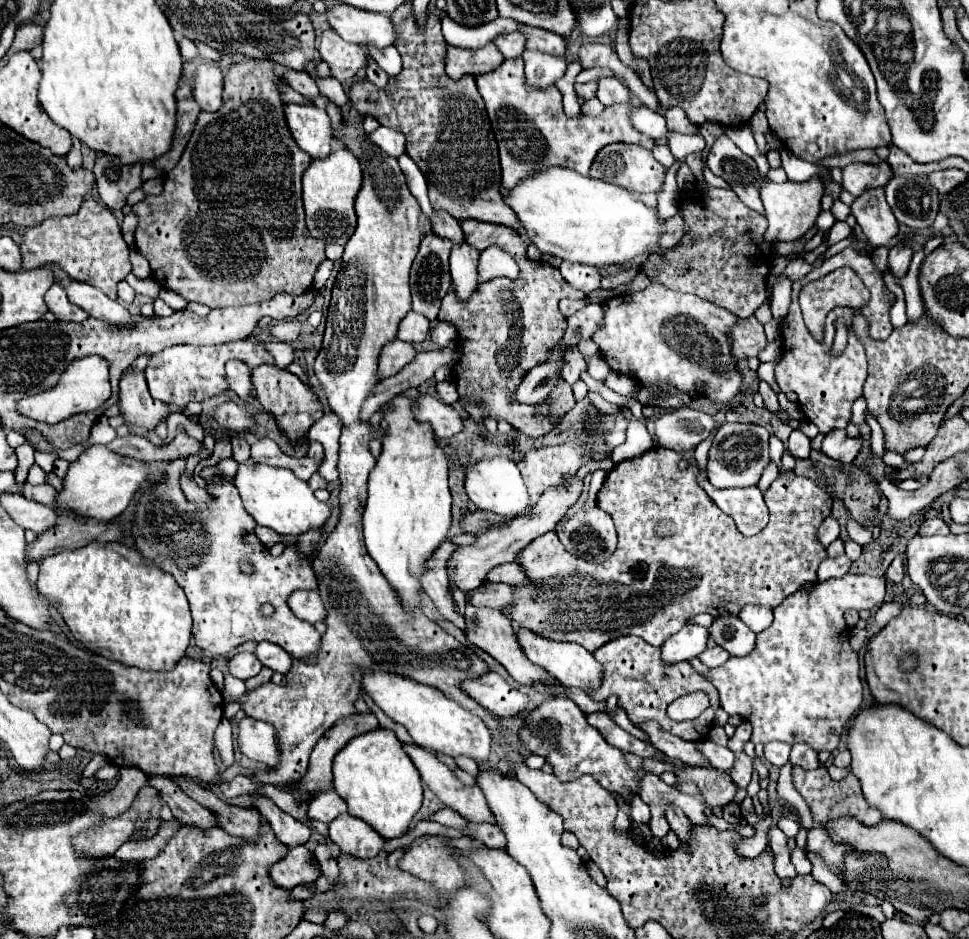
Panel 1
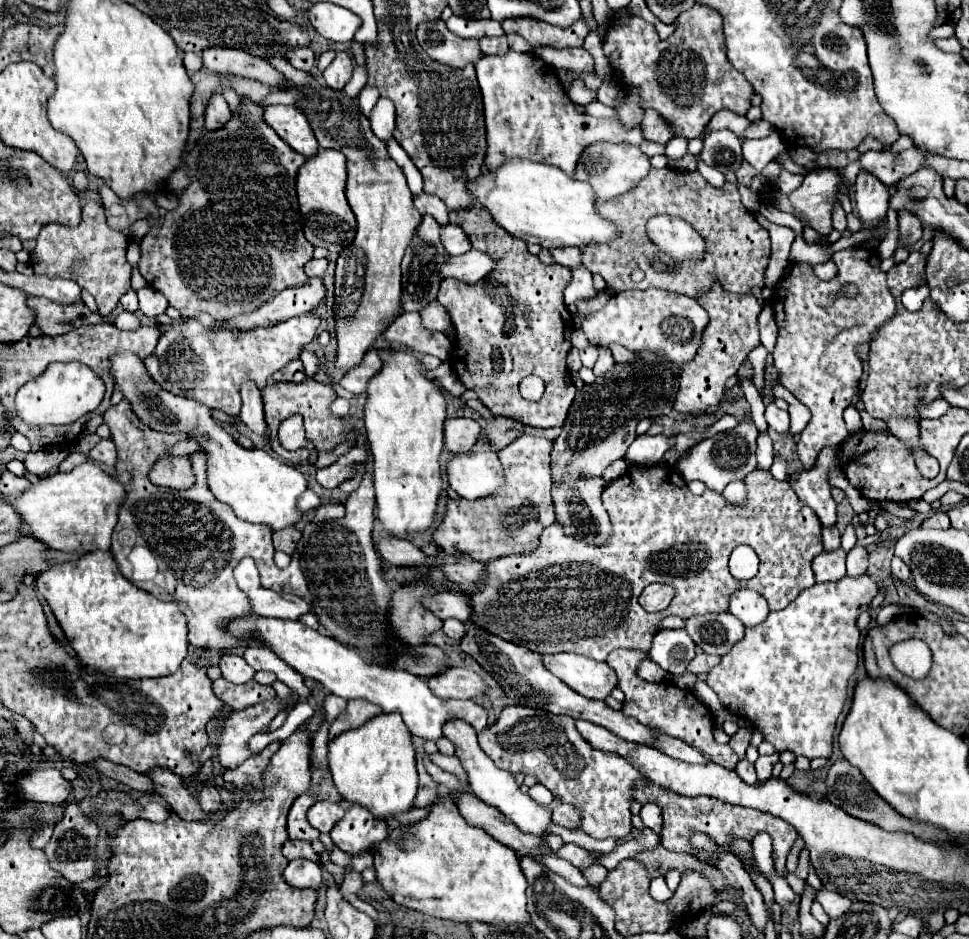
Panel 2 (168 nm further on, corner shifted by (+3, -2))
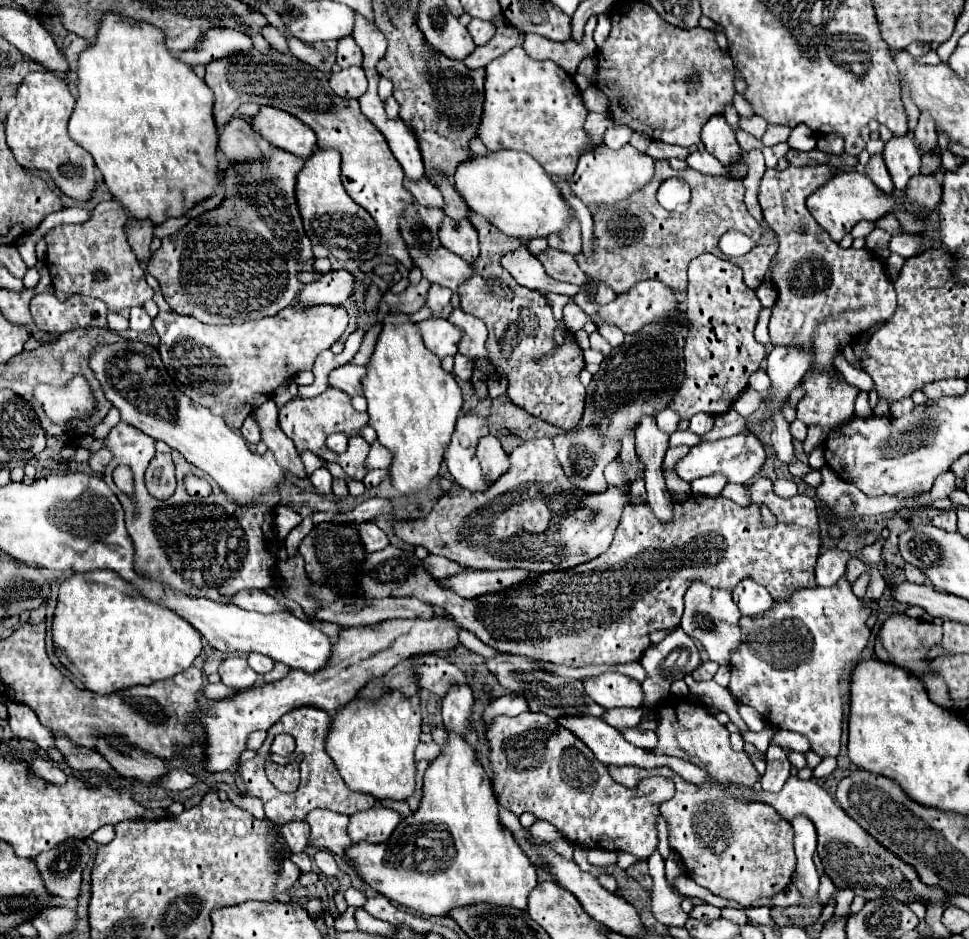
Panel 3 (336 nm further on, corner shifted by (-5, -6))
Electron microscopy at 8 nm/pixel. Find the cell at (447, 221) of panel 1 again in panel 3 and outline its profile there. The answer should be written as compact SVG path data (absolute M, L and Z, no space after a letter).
M422 178L420 182L408 182L404 180L404 186L414 194L416 202L422 206L432 206L432 208L444 208L444 200L440 190L426 178Z

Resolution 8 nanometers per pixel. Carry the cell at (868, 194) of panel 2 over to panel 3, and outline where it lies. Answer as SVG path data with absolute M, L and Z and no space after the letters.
M876 154L870 158L870 162L866 164L866 176L876 184L878 190L882 190L884 194L892 194L894 192L894 184L892 178L888 178L888 170L884 170L884 160L882 154Z

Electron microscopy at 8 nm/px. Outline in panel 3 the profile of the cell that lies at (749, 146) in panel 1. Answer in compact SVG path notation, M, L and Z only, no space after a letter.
M796 126L790 136L788 136L788 142L786 142L792 150L812 150L816 148L816 136L806 128L806 126Z

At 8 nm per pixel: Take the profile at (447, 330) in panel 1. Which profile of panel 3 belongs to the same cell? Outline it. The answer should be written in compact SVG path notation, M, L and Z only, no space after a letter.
M432 284L432 290L428 290L428 308L432 310L432 316L438 318L442 316L442 310L450 304L450 290L444 290L444 286Z

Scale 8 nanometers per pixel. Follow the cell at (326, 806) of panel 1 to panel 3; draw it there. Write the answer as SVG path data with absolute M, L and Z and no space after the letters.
M312 810L306 816L306 822L310 824L310 846L324 848L342 860L348 860L346 848L352 844L352 840L346 834L348 828L348 816L332 812L332 810Z

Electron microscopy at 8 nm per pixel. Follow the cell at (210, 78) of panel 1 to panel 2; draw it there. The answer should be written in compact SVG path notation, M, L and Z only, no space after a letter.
M214 94L206 108L206 130L216 130L216 128L224 126L224 122L228 122L228 118L232 118L228 102L224 100L222 94Z

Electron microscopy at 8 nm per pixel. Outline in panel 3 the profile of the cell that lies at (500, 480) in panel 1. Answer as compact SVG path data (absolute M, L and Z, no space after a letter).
M460 416L452 440L448 444L448 450L444 452L444 460L454 482L470 492L486 492L490 488L490 480L482 474L480 464L474 458L476 442L484 434L488 434L484 418Z

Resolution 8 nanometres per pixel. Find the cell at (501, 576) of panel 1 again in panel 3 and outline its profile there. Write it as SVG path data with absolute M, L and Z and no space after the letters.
M430 554L430 556L424 560L424 566L428 566L428 572L430 572L436 580L440 580L440 582L466 570L464 566L460 566L460 564L456 564L456 562L448 560L448 558L442 558L442 556L434 556L434 554Z

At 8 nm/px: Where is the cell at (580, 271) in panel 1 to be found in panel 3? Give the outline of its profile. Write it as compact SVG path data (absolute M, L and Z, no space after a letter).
M572 220L572 226L568 232L564 234L552 234L552 238L548 240L548 246L554 250L562 250L568 252L572 256L578 256L582 250L582 238L580 238L580 224L578 220Z

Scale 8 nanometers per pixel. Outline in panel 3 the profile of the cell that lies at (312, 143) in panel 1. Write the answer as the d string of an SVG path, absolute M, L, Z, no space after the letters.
M262 106L252 118L252 126L272 146L280 146L304 160L310 158L316 148L316 134L312 134L312 128L304 126L304 122L284 110Z

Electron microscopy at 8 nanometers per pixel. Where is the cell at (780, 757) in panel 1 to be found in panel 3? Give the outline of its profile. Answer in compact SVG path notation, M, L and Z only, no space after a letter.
M770 746L766 752L766 772L760 780L762 788L768 792L780 792L788 776L790 776L790 762L786 758L786 752L778 746Z

